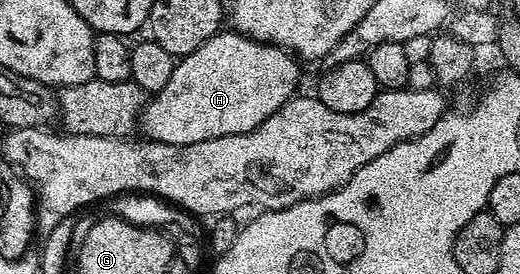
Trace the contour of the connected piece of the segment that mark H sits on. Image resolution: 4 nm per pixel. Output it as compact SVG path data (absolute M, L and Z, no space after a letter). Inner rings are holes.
M222 30L214 34L211 38L207 38L207 42L203 42L203 46L199 46L199 50L195 50L190 56L180 57L174 63L173 73L167 86L163 86L161 92L156 93L146 103L141 110L141 119L139 128L148 139L157 140L160 144L190 144L191 142L207 142L207 138L223 138L231 134L247 134L251 130L255 130L255 126L262 124L267 118L271 118L271 114L275 114L279 110L279 106L283 106L298 91L297 83L301 80L301 68L298 57L291 52L286 52L284 48L276 48L274 44L262 44L260 40L253 40L249 36L242 36L241 33L232 30Z

